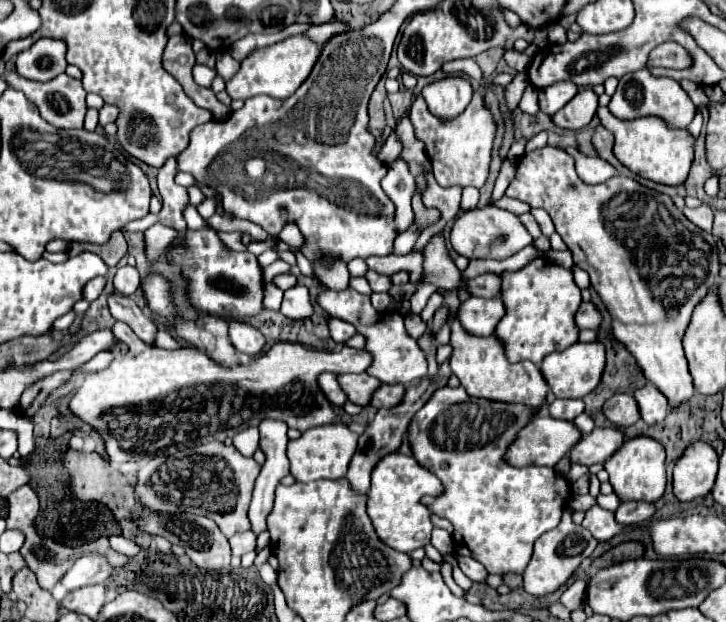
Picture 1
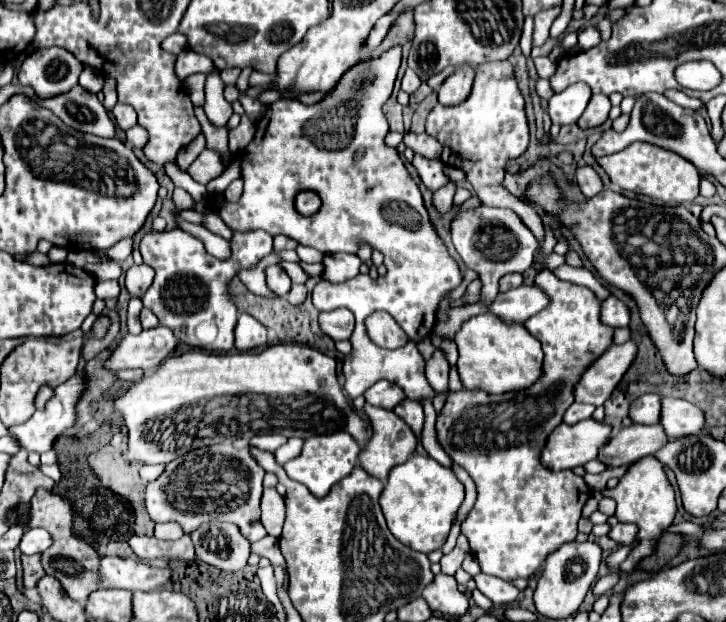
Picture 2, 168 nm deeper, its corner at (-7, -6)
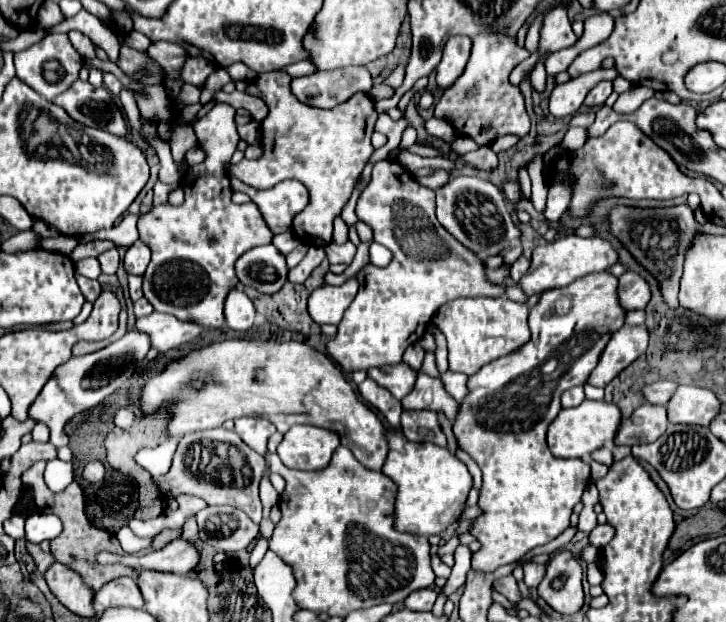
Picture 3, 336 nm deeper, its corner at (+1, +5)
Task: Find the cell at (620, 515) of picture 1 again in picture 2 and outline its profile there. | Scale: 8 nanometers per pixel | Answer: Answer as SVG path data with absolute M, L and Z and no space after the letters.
M616 524L612 530L610 530L610 538L614 538L616 542L620 542L620 544L630 544L634 538L636 538L636 532L638 532L638 528L634 526L634 524Z

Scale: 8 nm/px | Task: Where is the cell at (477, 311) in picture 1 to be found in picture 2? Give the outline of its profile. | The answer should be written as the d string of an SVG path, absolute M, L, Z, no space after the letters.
M520 286L516 290L498 294L498 298L488 306L490 314L504 320L504 324L526 322L530 316L540 312L548 304L548 296L534 286Z

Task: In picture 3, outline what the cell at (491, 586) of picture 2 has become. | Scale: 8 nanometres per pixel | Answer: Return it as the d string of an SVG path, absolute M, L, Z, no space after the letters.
M512 575L498 579L498 581L494 583L494 587L496 587L498 593L502 593L512 605L518 605L518 603L524 599L522 593L520 593L520 589L518 589L518 583L516 583L516 579L514 579Z

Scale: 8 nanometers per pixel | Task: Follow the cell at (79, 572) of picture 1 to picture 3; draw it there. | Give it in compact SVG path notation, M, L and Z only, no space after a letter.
M174 539L160 551L152 551L146 555L110 555L100 553L98 559L102 563L118 563L130 565L134 569L156 569L156 571L170 571L170 573L190 573L200 563L200 553L194 545L194 539Z

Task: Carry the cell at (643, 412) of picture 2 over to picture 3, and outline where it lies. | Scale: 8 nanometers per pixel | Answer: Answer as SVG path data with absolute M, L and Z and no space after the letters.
M658 381L654 385L648 385L644 389L644 397L648 403L654 403L654 405L666 405L672 397L672 393L676 391L678 383L672 383L672 381Z

